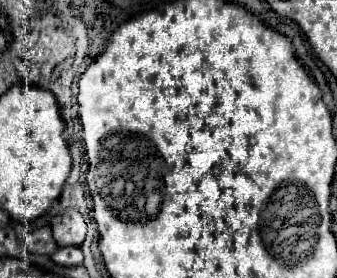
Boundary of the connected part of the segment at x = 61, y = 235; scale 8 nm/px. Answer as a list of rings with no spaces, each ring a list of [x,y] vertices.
[[[68,209],[52,219],[52,235],[58,247],[80,247],[86,239],[86,223],[82,213]]]

